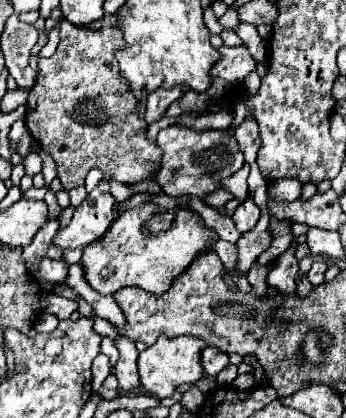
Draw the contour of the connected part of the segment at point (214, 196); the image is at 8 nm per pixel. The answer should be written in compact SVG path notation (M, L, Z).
M219 189L219 191L211 193L211 195L205 199L205 203L211 205L211 207L223 207L223 205L225 205L227 201L231 201L231 199L235 199L233 193L229 193L229 191L225 191L225 189Z

